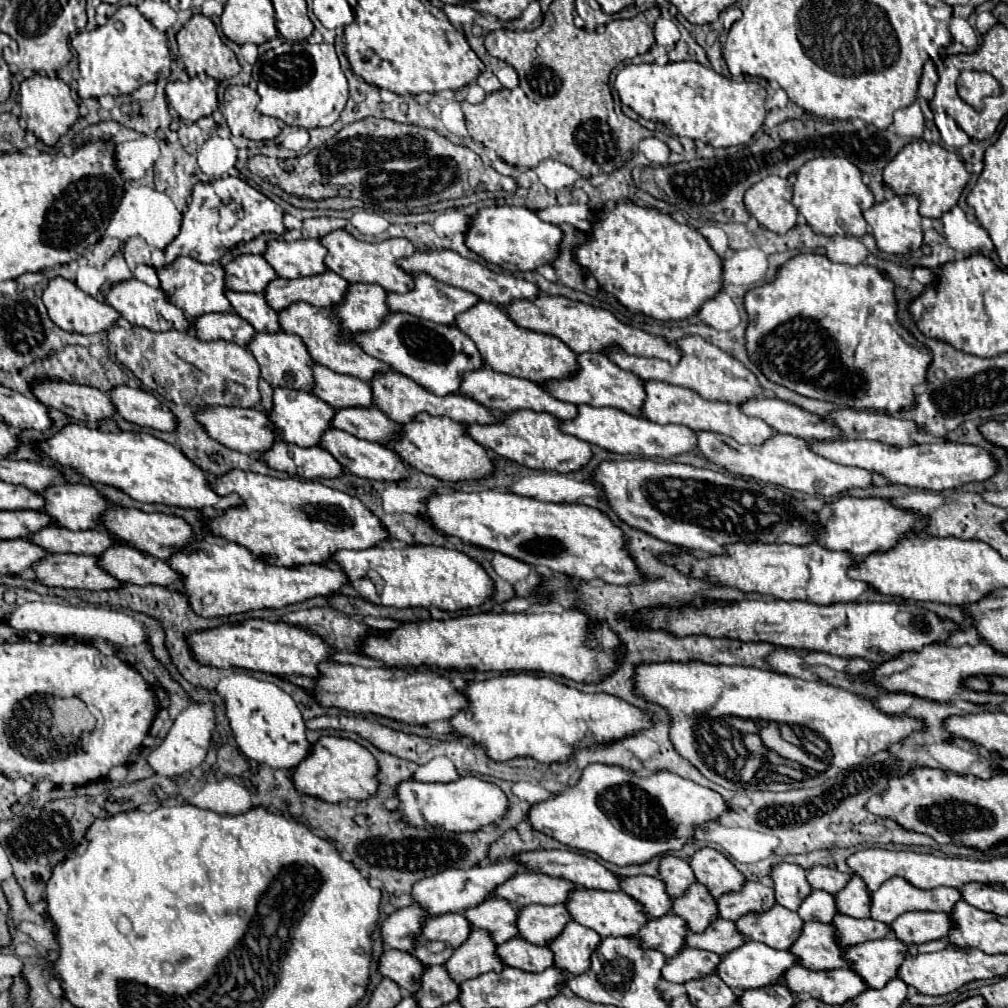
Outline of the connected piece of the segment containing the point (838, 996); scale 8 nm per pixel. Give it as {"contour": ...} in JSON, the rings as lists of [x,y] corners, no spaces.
{"contour":[[[802,966],[788,968],[784,972],[782,984],[788,984],[796,996],[810,994],[812,998],[824,1002],[824,1004],[842,1004],[860,992],[866,990],[864,980],[848,968],[838,968],[838,970],[822,970],[822,972],[812,972]]]}

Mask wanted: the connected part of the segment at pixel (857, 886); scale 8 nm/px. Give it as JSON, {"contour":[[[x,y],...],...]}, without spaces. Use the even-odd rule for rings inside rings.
{"contour":[[[852,876],[850,882],[840,892],[834,894],[834,900],[840,914],[852,918],[868,918],[870,894],[866,892],[866,886],[858,876]]]}

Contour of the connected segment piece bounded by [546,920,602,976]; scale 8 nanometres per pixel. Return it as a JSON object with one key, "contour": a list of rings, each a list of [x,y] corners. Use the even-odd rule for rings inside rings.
{"contour":[[[568,922],[560,936],[552,938],[546,946],[554,952],[554,966],[570,976],[578,976],[588,970],[590,954],[600,944],[600,936],[576,922]]]}

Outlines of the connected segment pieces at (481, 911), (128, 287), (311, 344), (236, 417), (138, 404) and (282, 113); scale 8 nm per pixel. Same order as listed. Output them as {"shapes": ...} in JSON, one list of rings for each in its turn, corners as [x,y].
{"shapes":[[[[488,898],[484,900],[484,904],[478,904],[476,908],[468,908],[464,912],[472,928],[486,930],[492,936],[494,944],[502,944],[518,934],[516,914],[518,910],[500,898]]],[[[136,278],[114,284],[108,290],[108,296],[104,296],[104,298],[132,326],[142,326],[142,328],[148,328],[148,330],[154,330],[154,332],[166,332],[166,330],[172,330],[172,328],[174,330],[190,330],[190,326],[192,326],[192,322],[184,316],[184,312],[178,306],[174,306],[172,302],[166,300],[166,292],[162,292],[160,288],[152,288],[152,286],[148,286],[148,284],[144,284]]],[[[290,304],[288,308],[278,312],[278,320],[280,320],[280,330],[300,336],[304,340],[312,360],[316,364],[322,364],[322,366],[330,368],[332,372],[356,376],[356,378],[368,382],[376,372],[388,372],[390,370],[384,362],[368,356],[354,342],[346,342],[344,340],[346,330],[340,328],[338,320],[334,320],[334,316],[332,316],[332,312],[328,308],[324,308],[324,316],[322,316],[322,308],[312,308],[312,304]]],[[[200,408],[196,412],[196,420],[200,420],[200,424],[204,424],[204,430],[208,432],[208,436],[212,436],[212,440],[224,444],[226,448],[244,452],[244,454],[260,454],[264,450],[268,450],[272,446],[272,442],[276,440],[276,434],[272,432],[272,428],[268,426],[268,418],[262,410],[256,408]]],[[[114,386],[110,390],[110,400],[116,408],[116,414],[120,414],[124,420],[148,426],[156,430],[172,430],[174,428],[174,416],[154,394],[130,388],[130,386]]],[[[288,42],[264,52],[252,68],[252,78],[258,84],[260,104],[258,110],[266,116],[280,118],[288,126],[300,128],[326,128],[332,126],[346,102],[348,102],[348,80],[340,68],[334,44],[310,44],[310,42]]]]}

